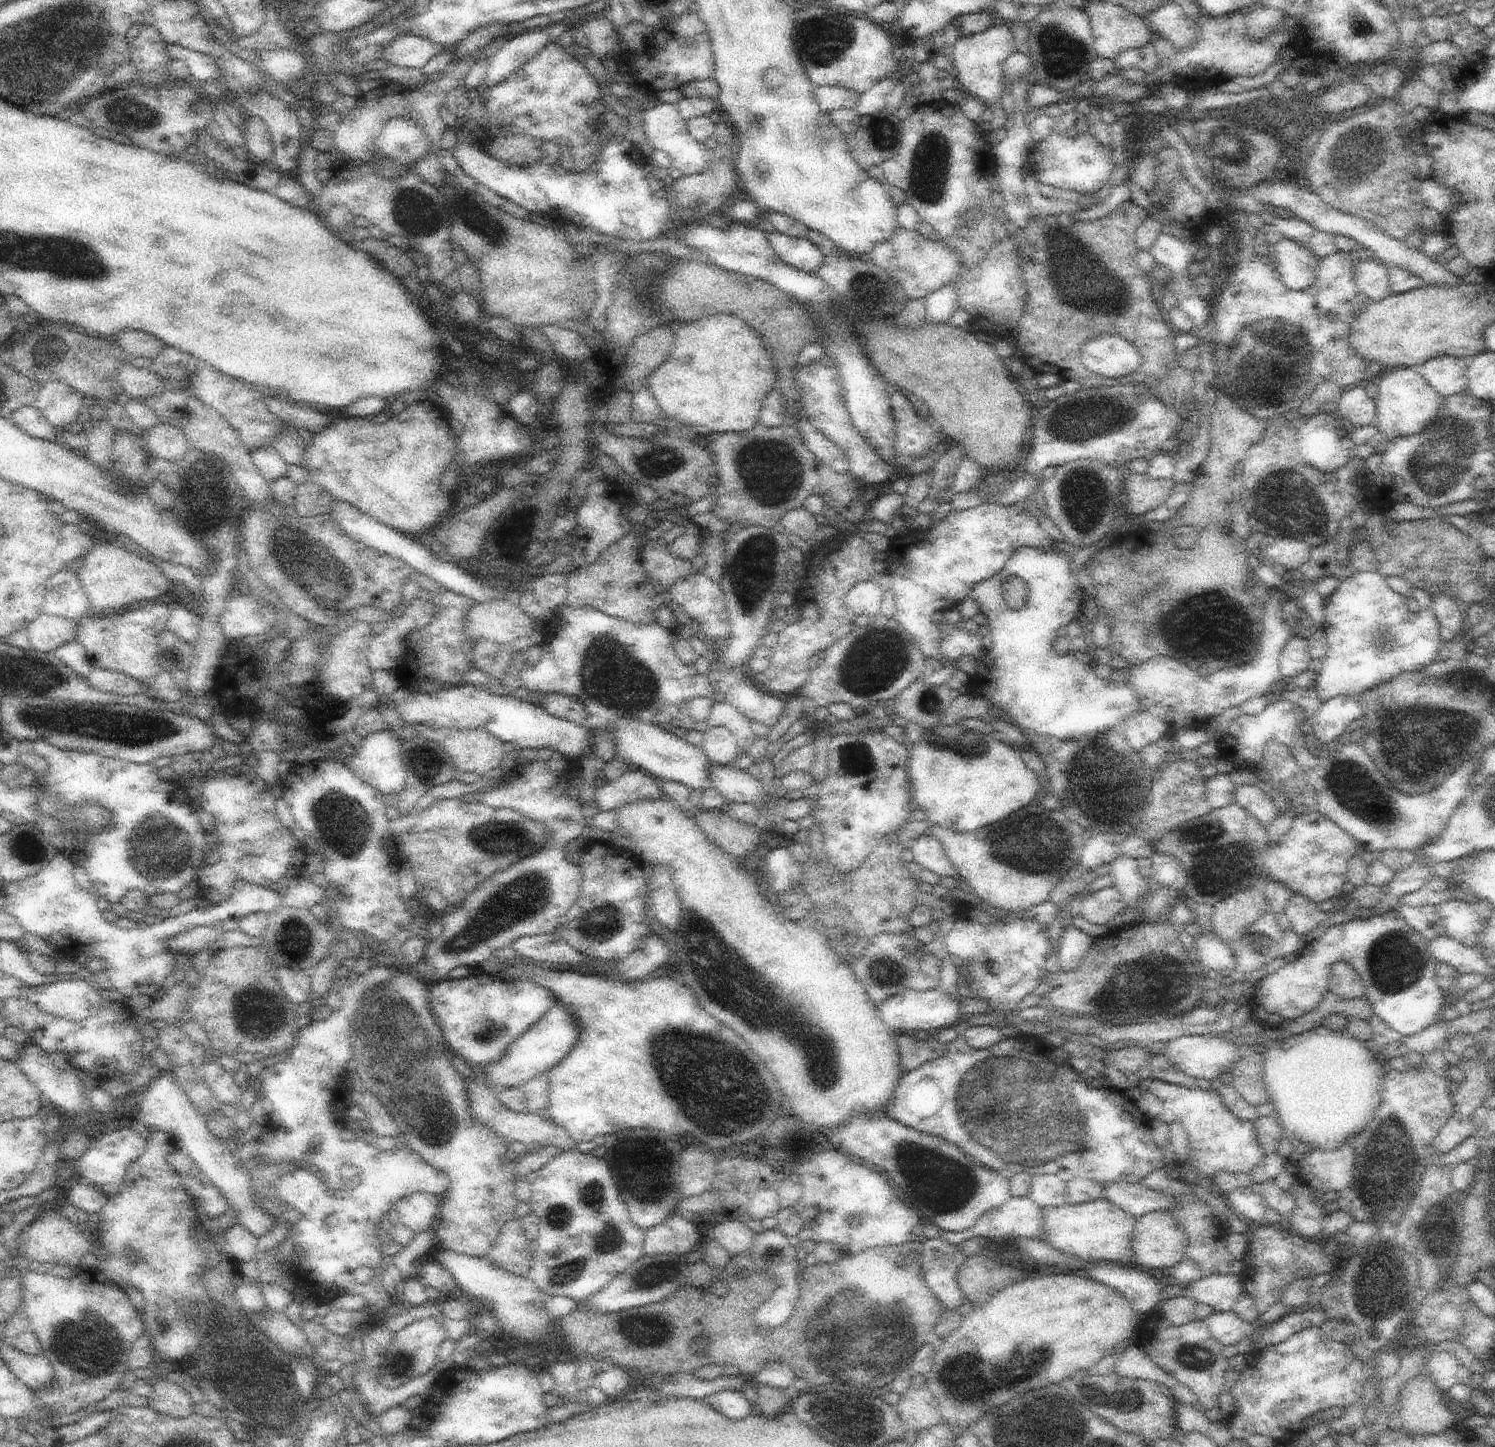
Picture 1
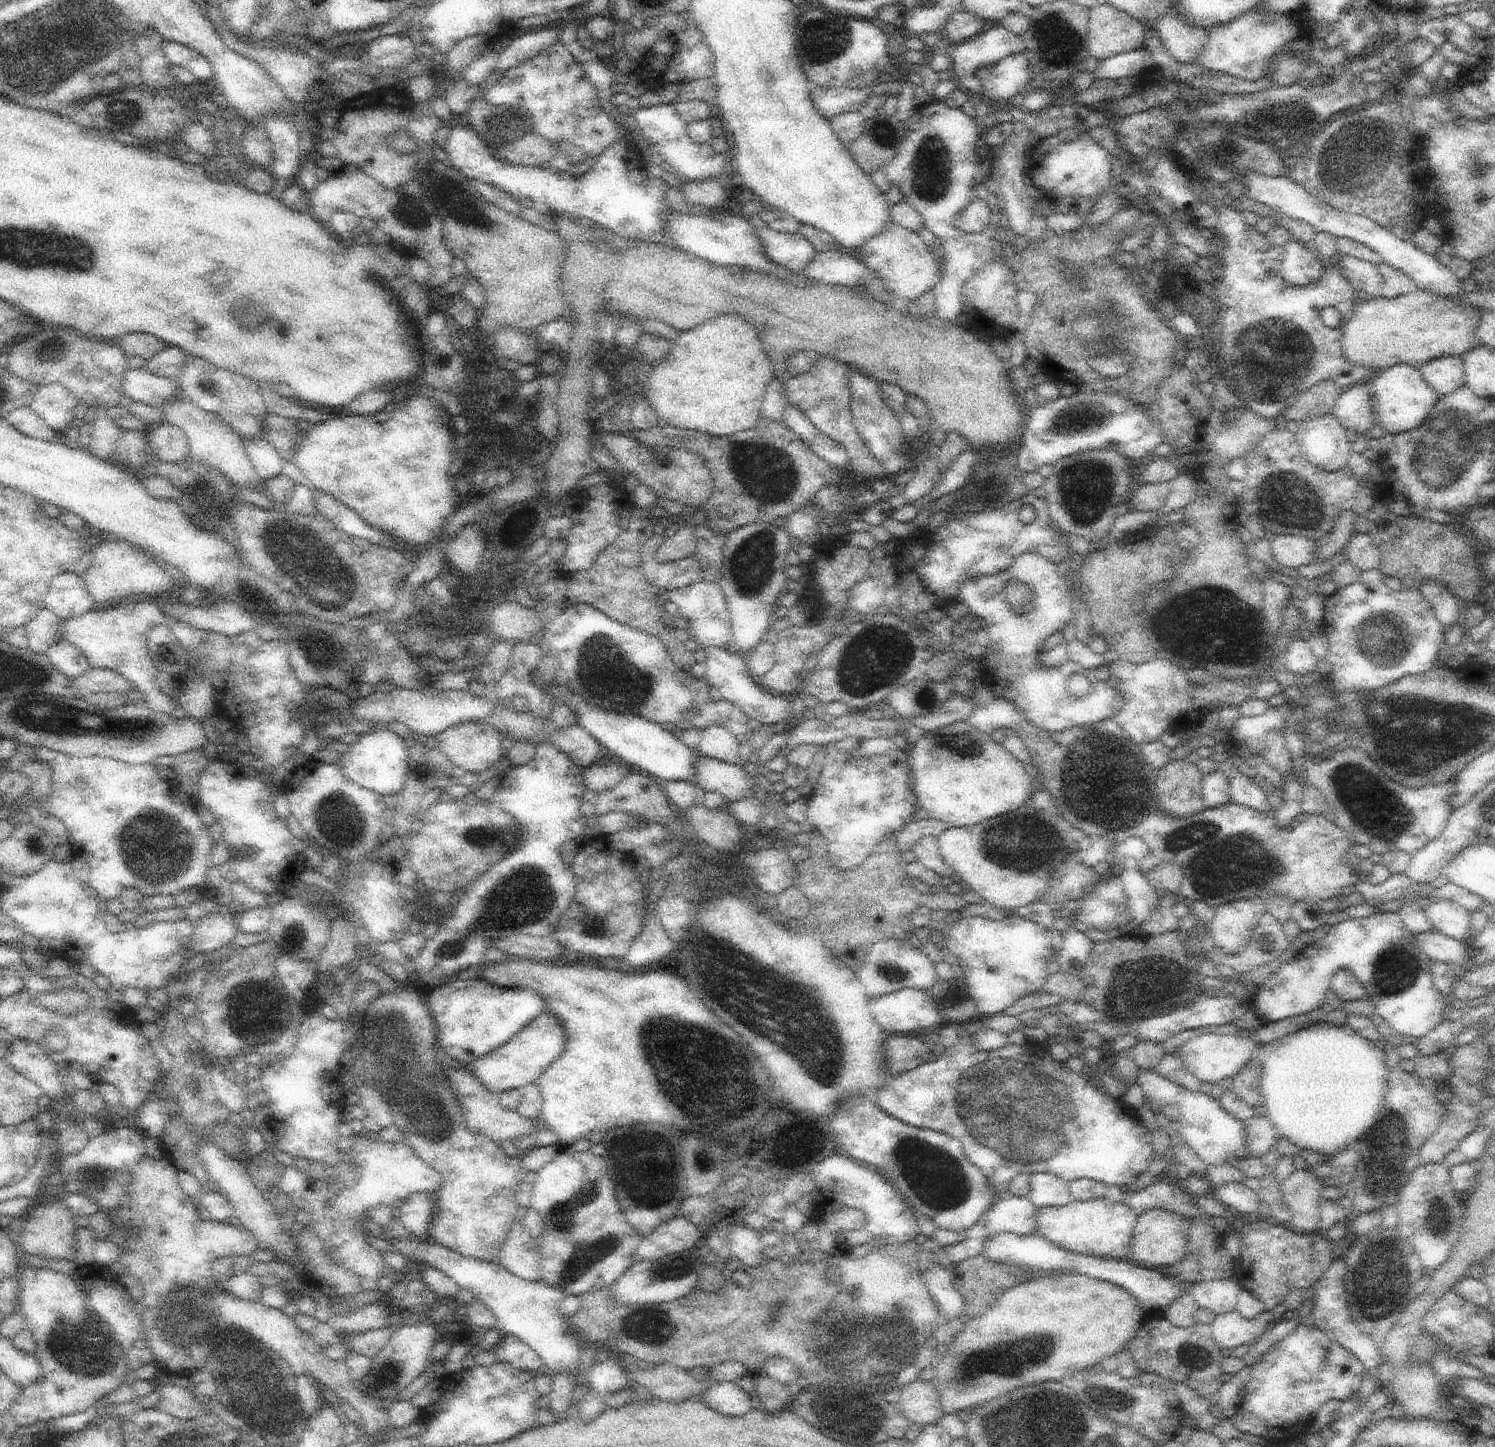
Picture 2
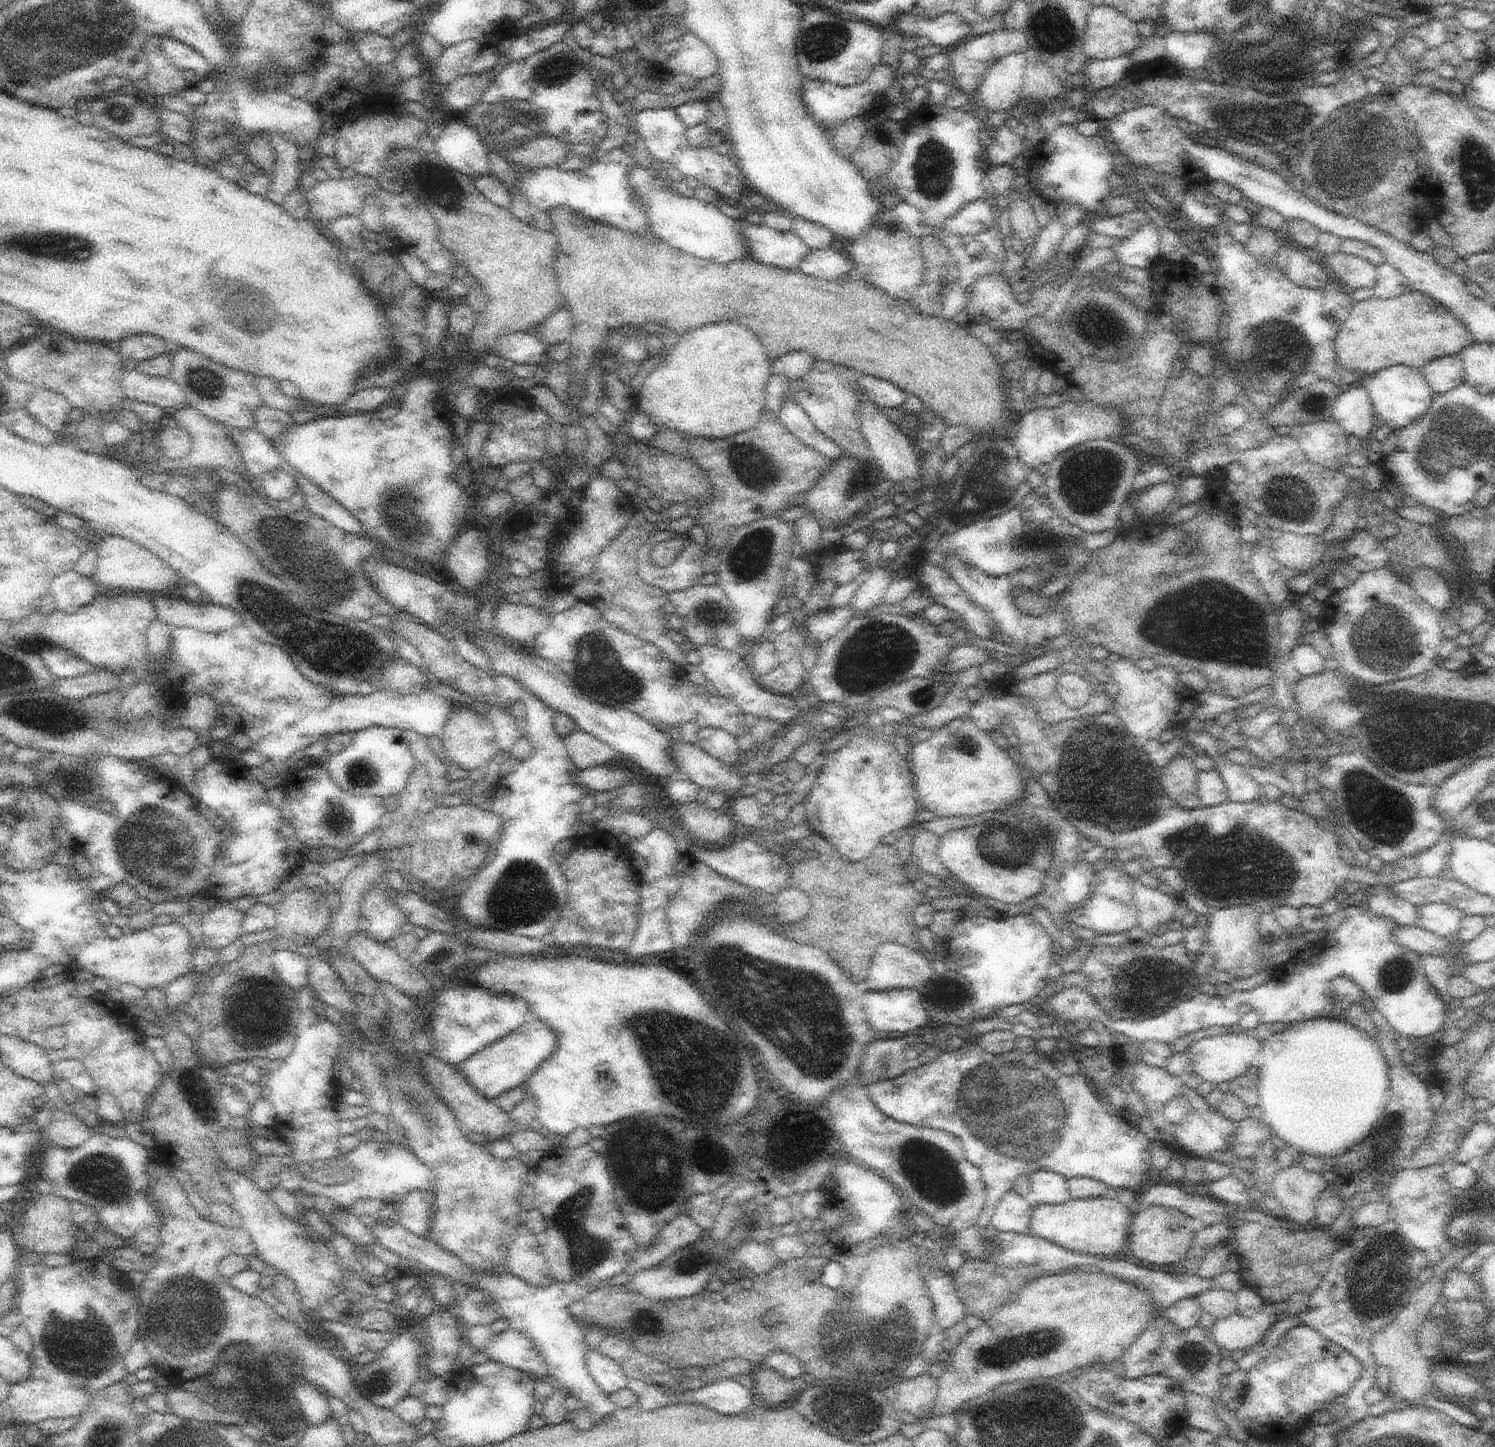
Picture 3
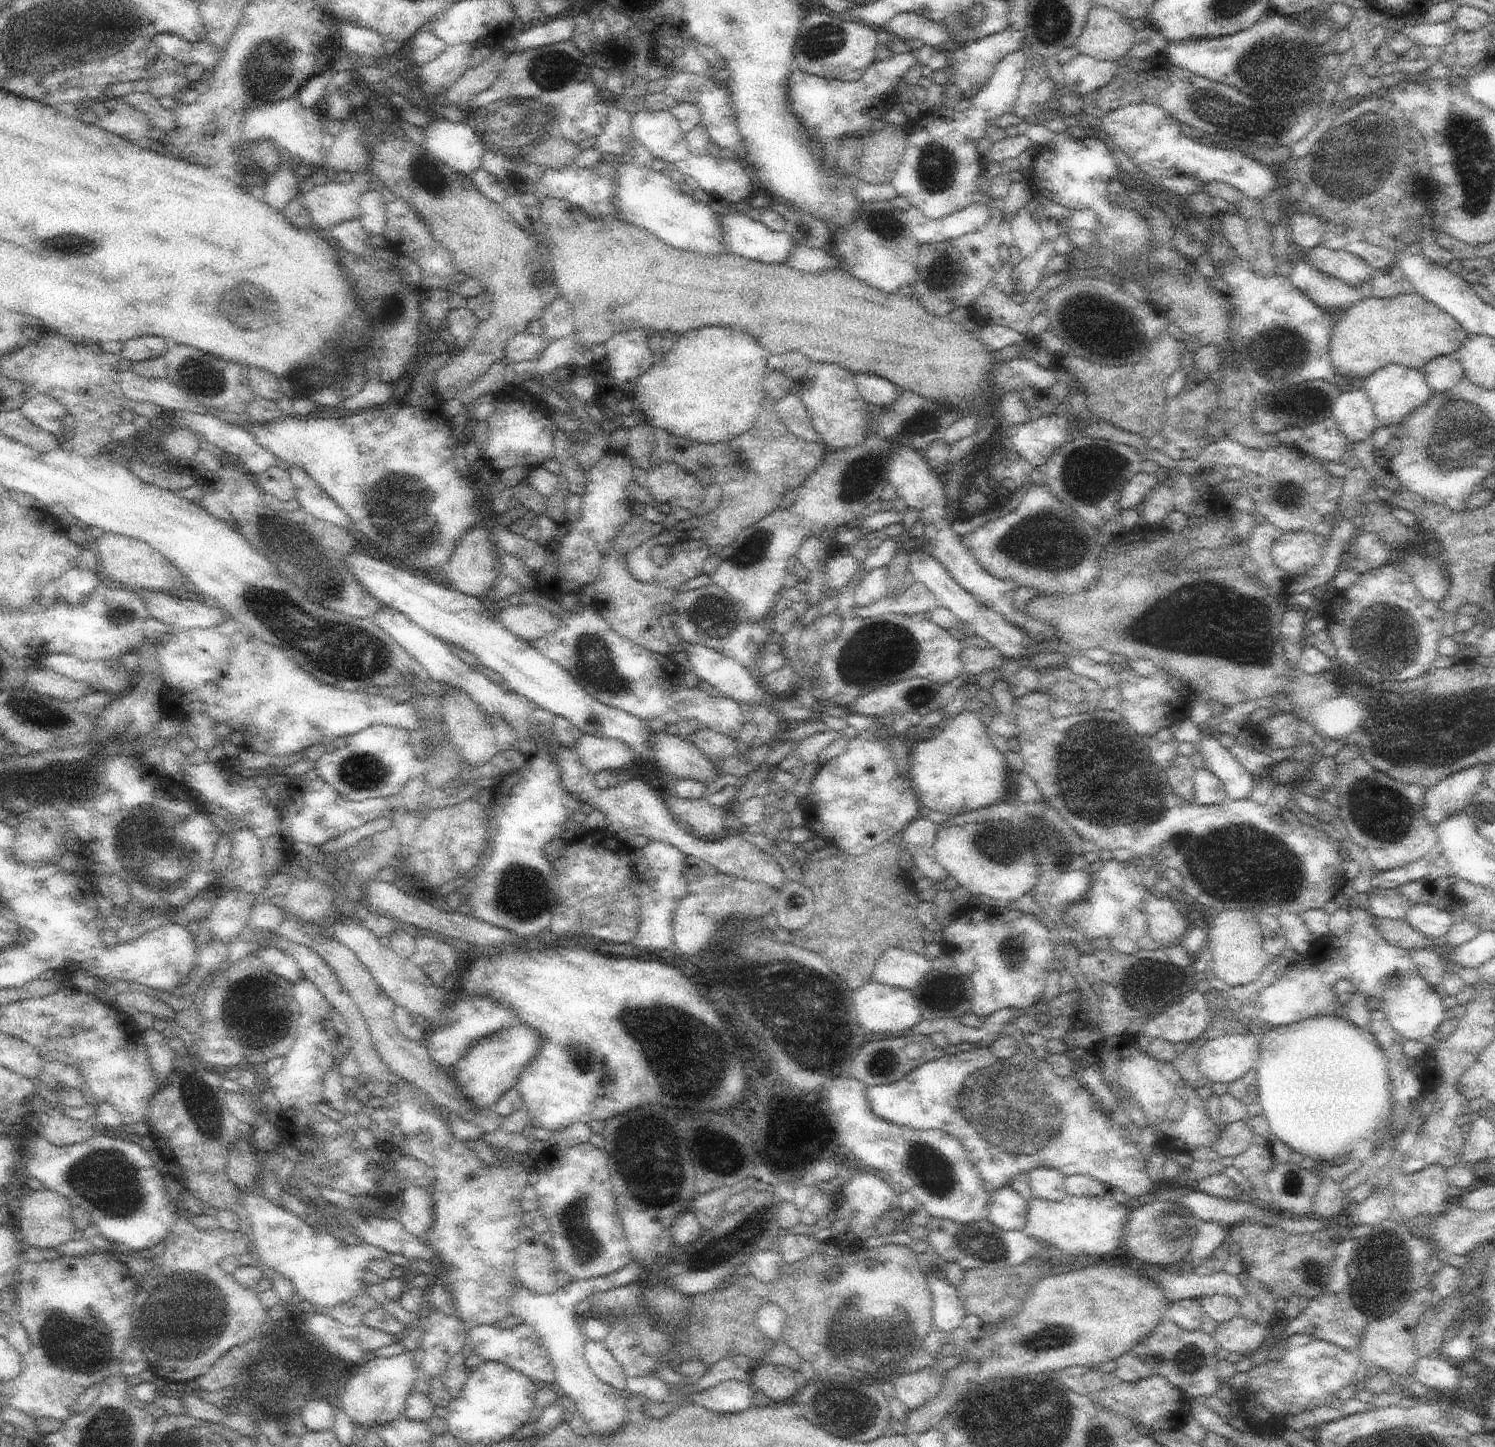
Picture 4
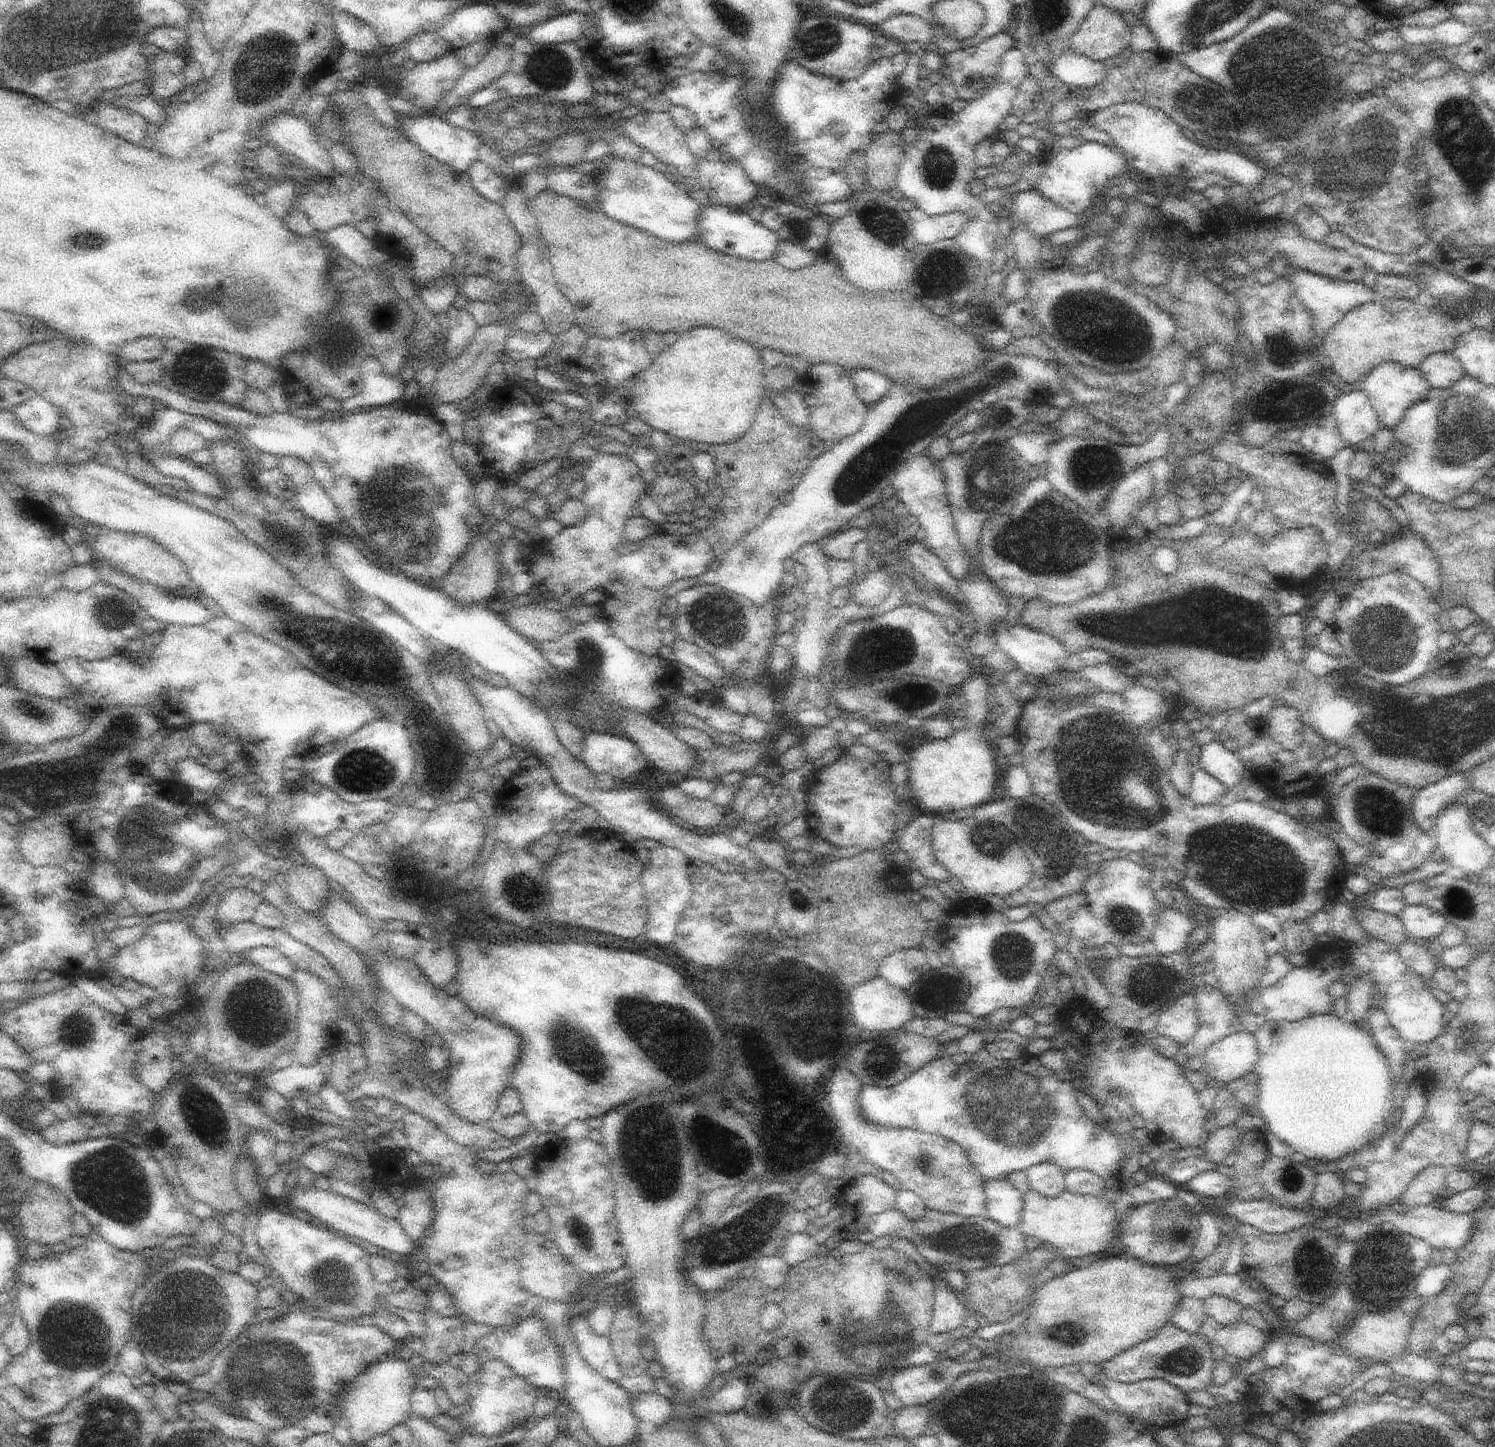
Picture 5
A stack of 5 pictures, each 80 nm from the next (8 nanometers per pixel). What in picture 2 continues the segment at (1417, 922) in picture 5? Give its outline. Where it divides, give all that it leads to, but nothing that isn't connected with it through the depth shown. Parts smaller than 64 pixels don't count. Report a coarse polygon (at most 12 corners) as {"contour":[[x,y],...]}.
{"contour":[[1457,902],[1424,907],[1434,931],[1468,942],[1471,912]]}

